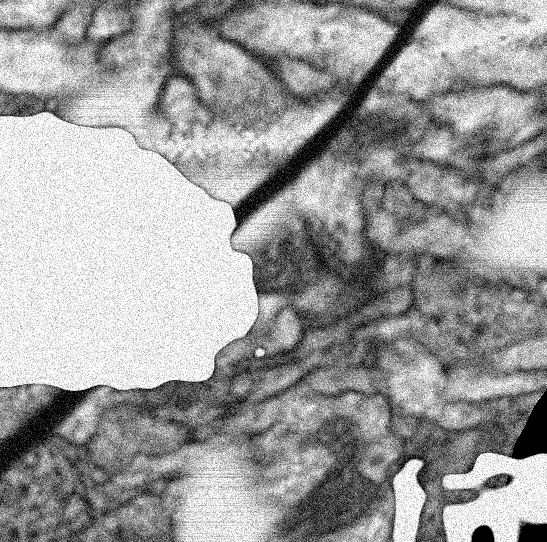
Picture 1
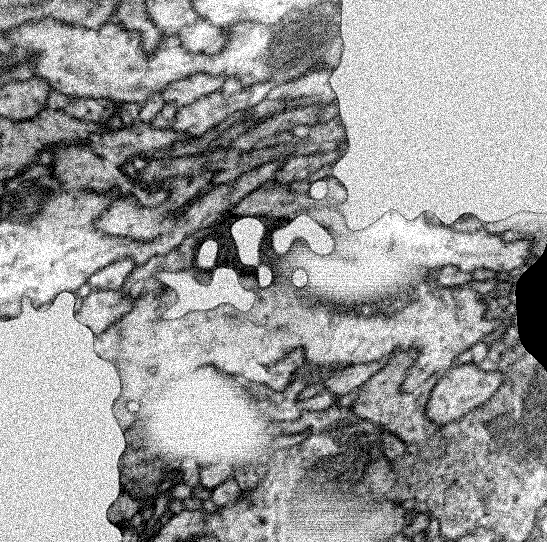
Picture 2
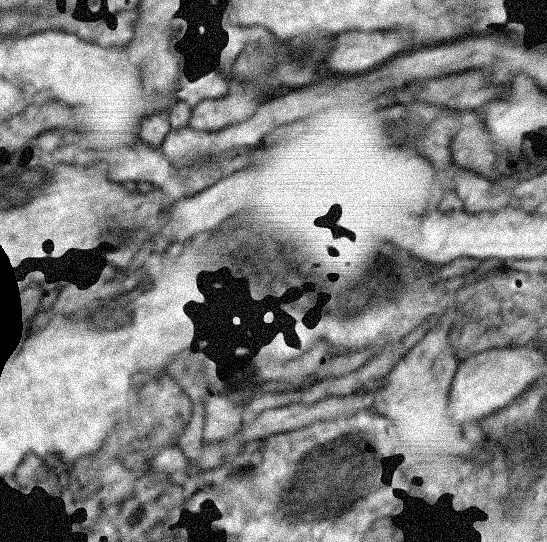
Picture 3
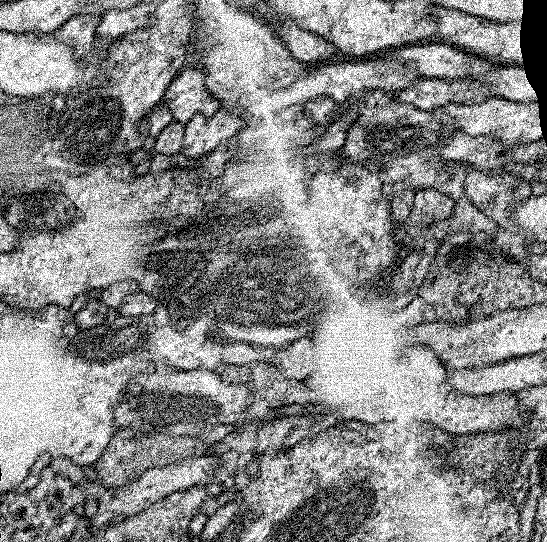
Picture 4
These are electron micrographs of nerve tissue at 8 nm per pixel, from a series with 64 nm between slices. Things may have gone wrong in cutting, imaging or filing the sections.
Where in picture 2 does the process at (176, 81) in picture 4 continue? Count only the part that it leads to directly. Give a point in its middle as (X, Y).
(185, 92)

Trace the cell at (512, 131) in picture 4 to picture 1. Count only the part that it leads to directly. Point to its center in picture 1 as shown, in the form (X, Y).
(497, 122)

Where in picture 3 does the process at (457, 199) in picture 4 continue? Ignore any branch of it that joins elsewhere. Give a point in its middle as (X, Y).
(413, 125)

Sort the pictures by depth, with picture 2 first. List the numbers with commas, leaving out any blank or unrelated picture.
2, 3, 1, 4

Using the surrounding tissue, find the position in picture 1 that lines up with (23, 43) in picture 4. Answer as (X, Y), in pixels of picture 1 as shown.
(16, 40)

